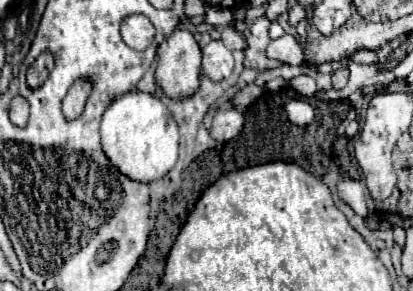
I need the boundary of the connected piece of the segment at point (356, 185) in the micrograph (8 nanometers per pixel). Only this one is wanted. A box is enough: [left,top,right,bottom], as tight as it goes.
[338,180,368,218]

